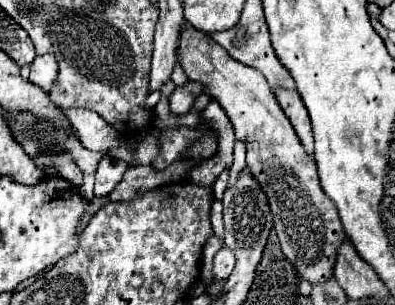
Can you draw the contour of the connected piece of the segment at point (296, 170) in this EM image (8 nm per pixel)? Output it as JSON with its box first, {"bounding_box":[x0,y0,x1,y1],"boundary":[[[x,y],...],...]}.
{"bounding_box":[177,24,345,284],"boundary":[[[187,24],[185,32],[181,32],[181,48],[177,50],[177,56],[179,56],[179,62],[185,70],[185,74],[189,76],[189,80],[199,80],[207,88],[207,94],[213,96],[221,104],[221,108],[227,112],[237,140],[245,142],[247,168],[253,172],[253,176],[257,176],[261,188],[265,190],[265,194],[269,198],[271,212],[273,212],[273,228],[279,236],[281,250],[283,250],[285,258],[289,262],[293,262],[297,274],[301,278],[309,280],[311,284],[323,282],[325,278],[333,276],[333,260],[335,260],[335,254],[337,254],[341,240],[345,238],[337,208],[325,196],[325,192],[319,184],[315,160],[313,160],[313,156],[303,152],[301,142],[297,140],[297,134],[293,132],[293,126],[289,124],[289,118],[281,110],[281,106],[279,106],[275,94],[271,92],[271,86],[267,84],[265,76],[261,76],[261,72],[257,72],[255,68],[239,64],[221,46],[217,46],[209,34],[195,30],[191,24]]]}

